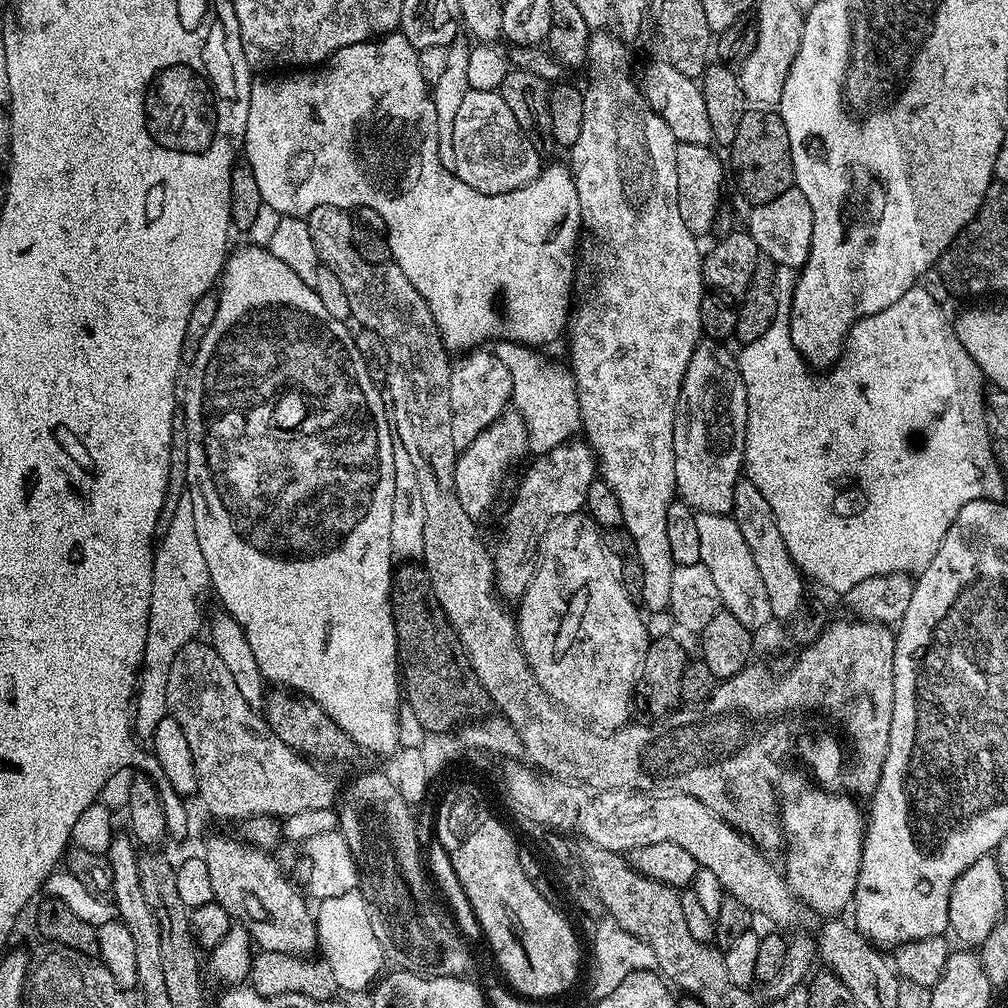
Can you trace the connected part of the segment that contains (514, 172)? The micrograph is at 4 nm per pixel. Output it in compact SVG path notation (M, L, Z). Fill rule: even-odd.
M469 90L466 98L462 98L462 106L458 110L458 115L454 117L454 171L459 180L466 182L466 186L470 186L476 193L485 196L521 188L534 182L534 178L538 178L542 167L540 159L542 159L540 149L533 144L527 132L516 121L510 106L502 102L499 91L474 92Z

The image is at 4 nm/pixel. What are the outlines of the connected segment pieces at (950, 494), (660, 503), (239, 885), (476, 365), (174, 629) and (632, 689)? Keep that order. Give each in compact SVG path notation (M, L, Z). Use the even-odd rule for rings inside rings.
M790 266L777 267L778 303L770 330L766 330L762 338L754 338L754 342L743 345L739 349L741 352L738 352L748 403L743 463L747 479L752 480L758 490L762 490L762 498L766 498L766 502L770 504L774 522L778 524L778 534L782 534L782 542L786 542L790 558L809 581L817 580L822 587L829 588L832 592L847 594L854 586L858 586L858 582L866 582L866 578L871 576L895 572L919 574L930 562L930 558L938 554L938 546L942 546L946 530L950 530L954 518L958 518L958 510L966 506L966 502L1000 500L1006 489L999 462L993 452L991 434L988 432L984 375L980 373L980 367L976 365L974 358L966 354L966 346L958 342L956 325L950 322L950 316L940 309L939 302L923 286L917 286L906 290L906 294L902 294L902 298L898 298L898 302L894 302L892 306L886 306L886 310L878 310L878 314L870 314L851 325L846 332L848 341L844 344L844 353L839 353L836 363L819 380L816 377L819 375L804 363L801 349L796 349L797 341L790 338L788 329L788 316L794 311L797 279L797 269Z
M603 30L593 31L588 43L588 59L586 69L592 81L588 88L583 89L584 94L584 121L582 122L582 134L578 134L578 142L571 148L570 167L574 186L578 190L578 202L580 203L581 225L593 236L596 241L592 248L596 253L588 252L579 257L578 264L582 269L577 271L572 290L572 307L566 329L566 341L568 340L568 356L572 359L570 373L576 383L578 391L578 406L580 407L580 423L583 435L587 443L591 444L598 461L598 472L603 480L614 490L618 498L618 506L622 506L622 525L630 538L634 538L636 557L642 570L642 590L639 599L644 600L643 607L652 612L664 612L670 602L670 574L673 570L670 558L670 542L666 539L666 510L670 502L677 495L676 479L674 478L674 414L678 394L682 386L682 378L686 374L686 366L690 366L690 358L694 354L696 345L702 339L700 331L700 303L706 291L706 281L702 271L702 248L698 245L697 237L686 230L686 222L682 222L682 213L678 210L678 166L676 165L676 145L678 141L674 134L670 134L670 126L660 117L660 113L653 112L648 107L641 89L628 77L628 71L632 68L632 60L628 57L629 45L625 41Z
M212 836L208 841L204 844L204 849L202 849L202 855L204 861L206 862L207 869L210 870L210 883L214 888L214 901L217 904L220 904L224 909L229 912L237 921L247 922L246 927L250 933L251 939L254 941L255 947L259 949L260 952L281 952L282 954L290 954L291 956L303 956L307 957L309 954L315 953L318 948L318 941L316 939L316 918L313 912L313 909L310 907L308 909L309 901L305 899L302 895L300 897L300 892L295 888L294 885L291 884L290 881L284 877L284 872L282 869L276 865L276 860L274 857L270 856L265 849L255 846L249 842L245 842L243 839L235 840L232 836ZM264 911L264 917L256 916L252 921L244 921L251 918L255 912Z
M476 350L461 360L461 364L452 364L450 374L450 435L457 450L470 446L512 404L511 371L492 350Z
M186 494L179 499L174 519L162 530L152 557L152 589L146 650L143 652L132 716L133 731L139 739L151 739L162 718L168 715L166 685L169 682L170 667L181 646L189 644L201 635L200 591L203 588L207 589L209 584L206 558L202 558L202 550L198 547L198 533L194 530L194 506L192 499Z
M564 516L548 529L540 546L534 578L518 601L520 645L534 678L538 678L552 703L581 721L593 720L597 724L593 725L600 730L623 728L630 720L632 696L634 700L640 668L650 643L648 628L636 604L622 582L618 557L610 554L601 529L591 516Z

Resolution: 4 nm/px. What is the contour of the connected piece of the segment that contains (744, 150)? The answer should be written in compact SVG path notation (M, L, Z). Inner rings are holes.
M753 107L745 110L742 122L738 122L738 134L734 134L730 152L731 175L732 172L736 175L736 184L749 200L749 205L765 204L794 187L794 158L790 154L790 138L779 111Z

